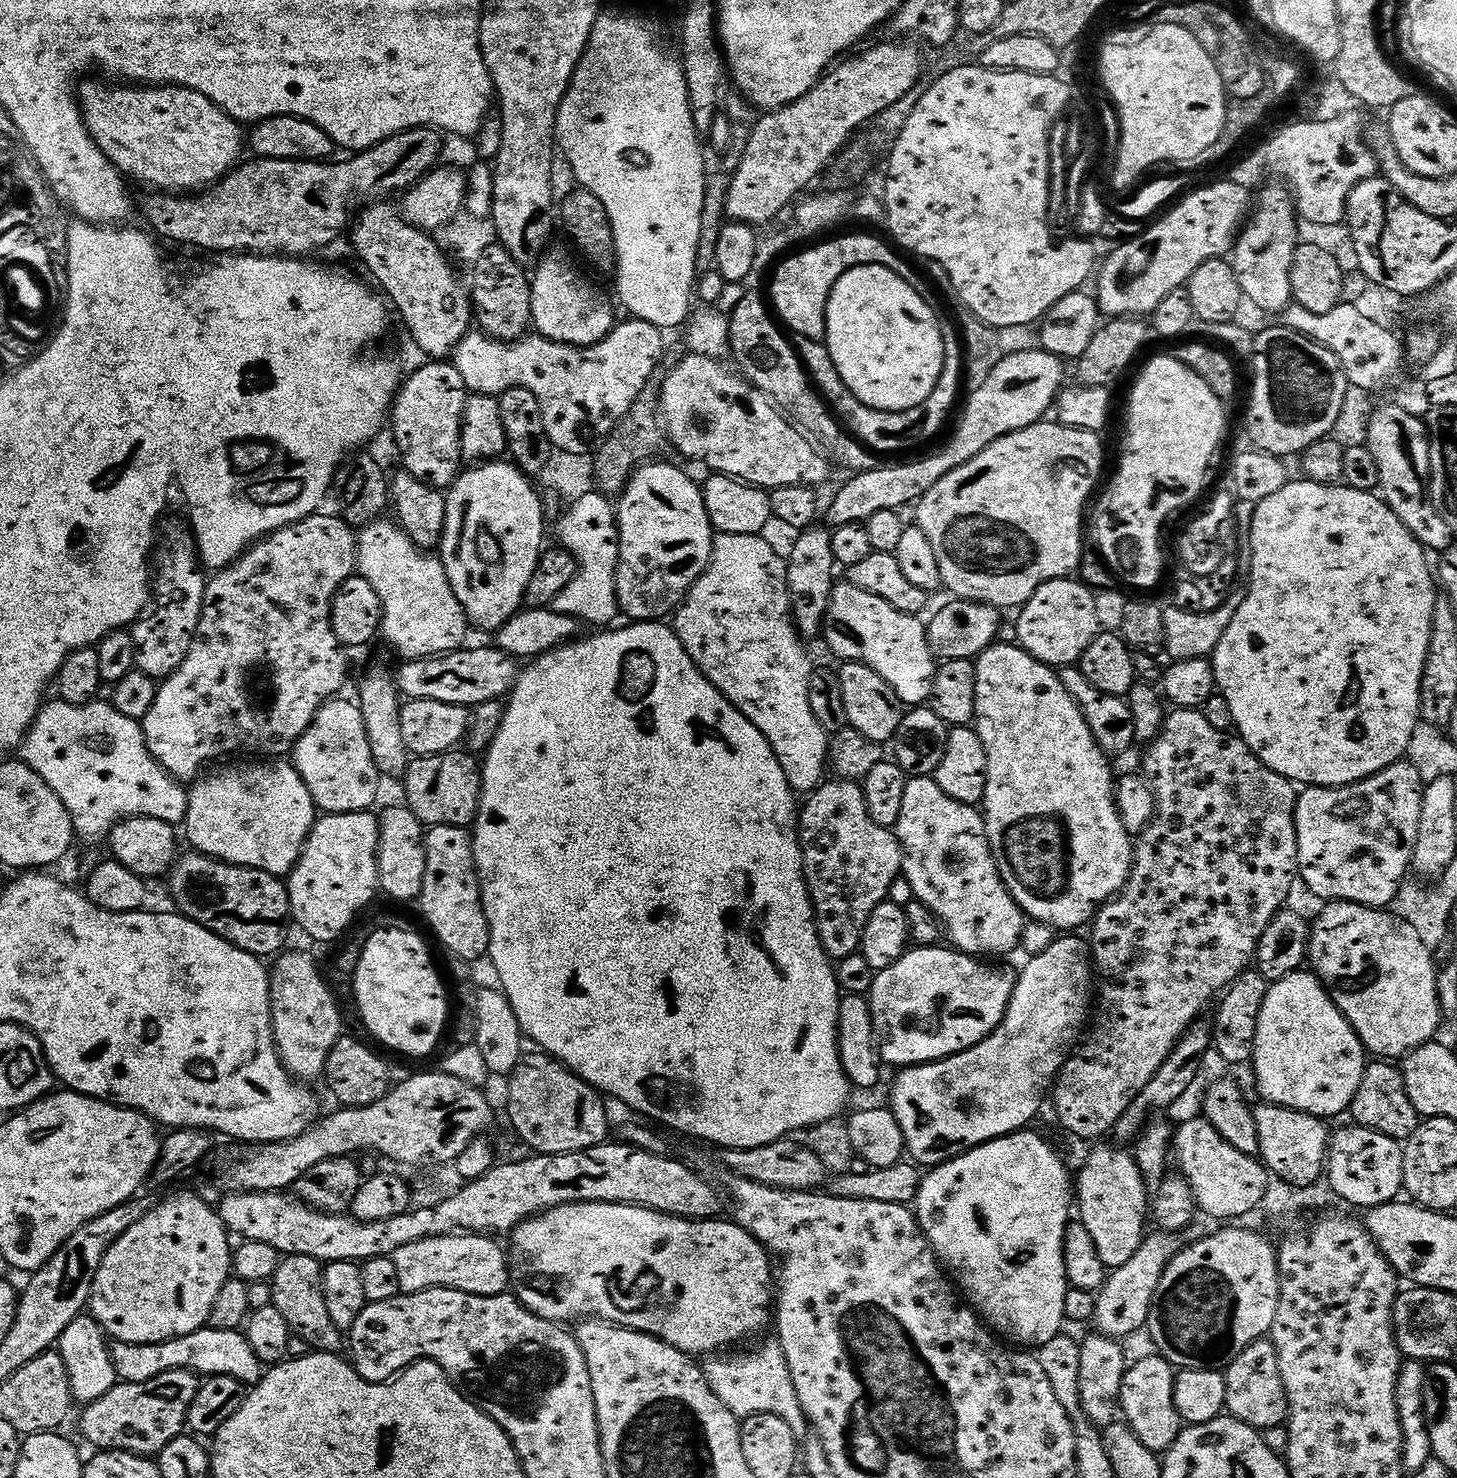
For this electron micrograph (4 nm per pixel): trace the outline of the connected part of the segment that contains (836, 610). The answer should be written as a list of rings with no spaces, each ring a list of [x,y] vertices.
[[[840,582],[832,589],[832,598],[822,625],[822,636],[828,639],[829,650],[840,659],[840,662],[855,662],[873,668],[895,690],[905,706],[923,705],[931,697],[938,660],[928,645],[928,629],[923,619],[894,610],[890,602],[866,590],[858,590],[858,586]]]

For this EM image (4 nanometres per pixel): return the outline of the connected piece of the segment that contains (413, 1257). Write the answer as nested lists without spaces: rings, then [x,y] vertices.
[[[449,1234],[410,1242],[393,1252],[397,1286],[404,1294],[428,1292],[431,1288],[455,1288],[469,1296],[499,1296],[508,1284],[508,1260],[488,1234]]]

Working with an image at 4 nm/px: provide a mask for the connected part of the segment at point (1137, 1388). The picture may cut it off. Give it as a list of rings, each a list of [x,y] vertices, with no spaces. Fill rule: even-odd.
[[[1151,1354],[1145,1360],[1129,1367],[1124,1374],[1120,1388],[1119,1403],[1124,1403],[1123,1419],[1133,1434],[1140,1440],[1142,1446],[1153,1454],[1163,1454],[1172,1447],[1182,1431],[1182,1421],[1174,1406],[1174,1386],[1176,1372],[1163,1356]]]

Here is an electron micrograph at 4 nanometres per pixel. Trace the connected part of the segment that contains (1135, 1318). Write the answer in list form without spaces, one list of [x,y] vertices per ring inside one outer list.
[[[1152,1231],[1145,1235],[1138,1250],[1126,1264],[1113,1269],[1107,1277],[1104,1287],[1099,1289],[1094,1312],[1094,1324],[1101,1335],[1112,1339],[1124,1340],[1138,1331],[1142,1332],[1148,1322],[1149,1306],[1165,1266],[1184,1246],[1184,1241],[1176,1234],[1164,1234]]]

